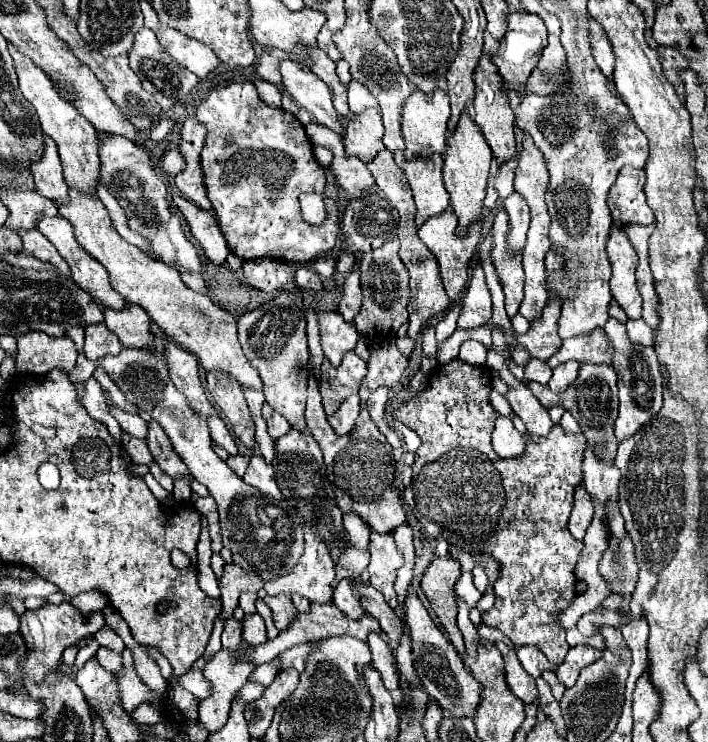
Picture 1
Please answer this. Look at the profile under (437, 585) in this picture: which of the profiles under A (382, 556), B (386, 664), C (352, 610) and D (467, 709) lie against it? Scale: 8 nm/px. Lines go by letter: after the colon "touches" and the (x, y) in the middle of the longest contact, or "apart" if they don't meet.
A: apart
B: apart
C: apart
D: touches (451, 643)

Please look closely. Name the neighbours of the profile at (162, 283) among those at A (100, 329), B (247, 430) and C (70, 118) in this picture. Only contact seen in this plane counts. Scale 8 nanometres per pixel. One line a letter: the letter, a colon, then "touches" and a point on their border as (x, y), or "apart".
A: apart
B: touches (228, 373)
C: touches (82, 193)

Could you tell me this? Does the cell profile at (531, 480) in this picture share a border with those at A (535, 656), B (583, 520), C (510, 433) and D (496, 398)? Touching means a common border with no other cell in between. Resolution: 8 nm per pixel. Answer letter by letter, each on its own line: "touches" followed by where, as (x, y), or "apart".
A: touches (539, 650)
B: touches (570, 514)
C: touches (494, 448)
D: touches (491, 404)

